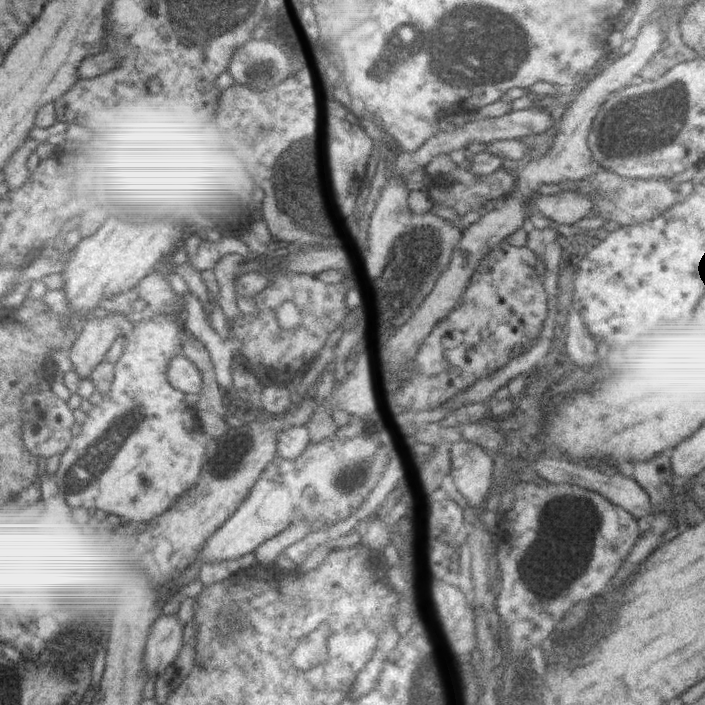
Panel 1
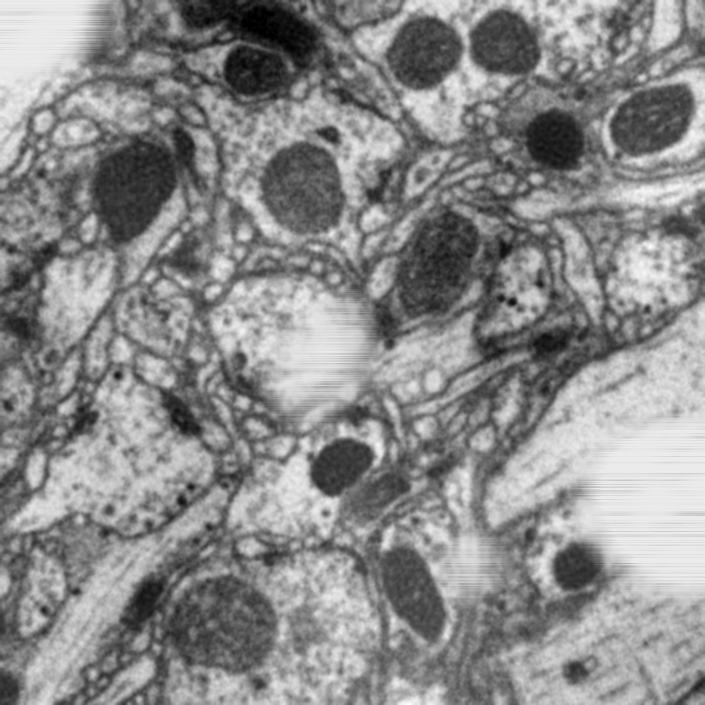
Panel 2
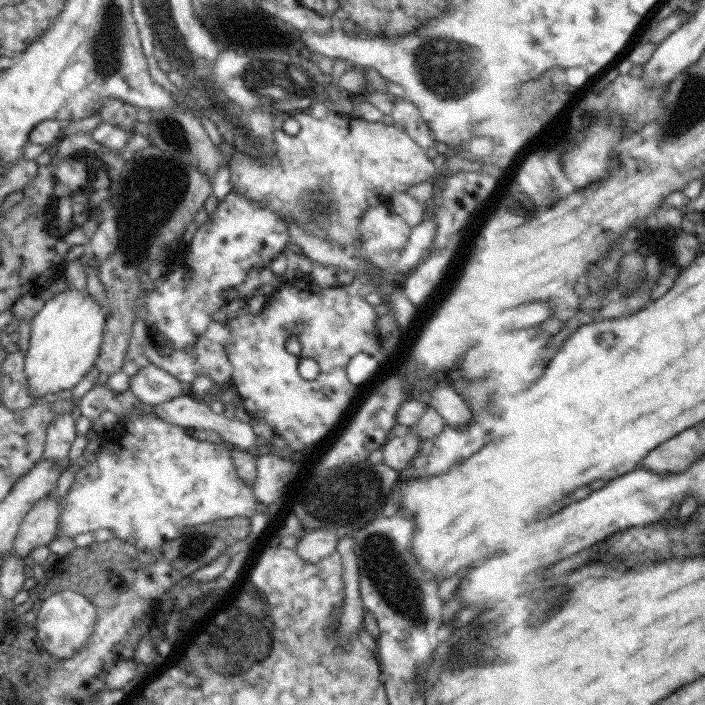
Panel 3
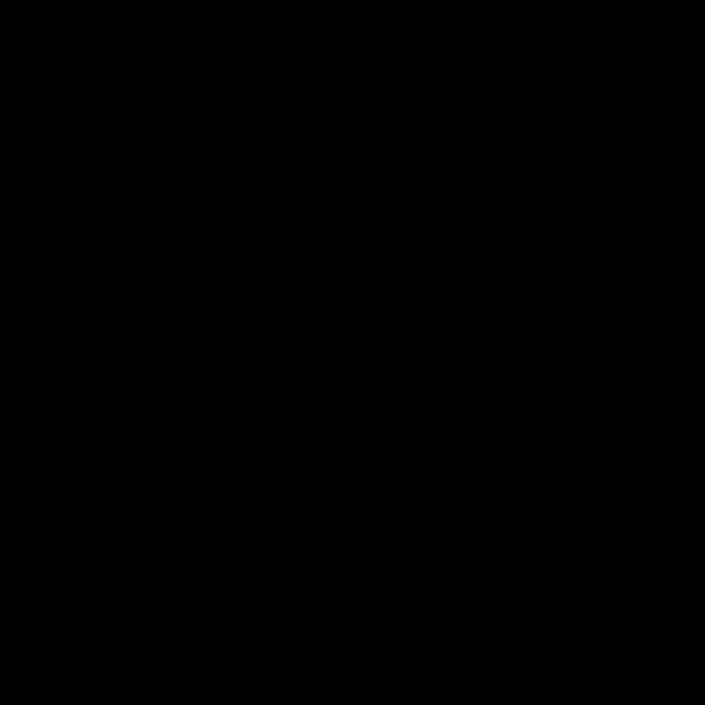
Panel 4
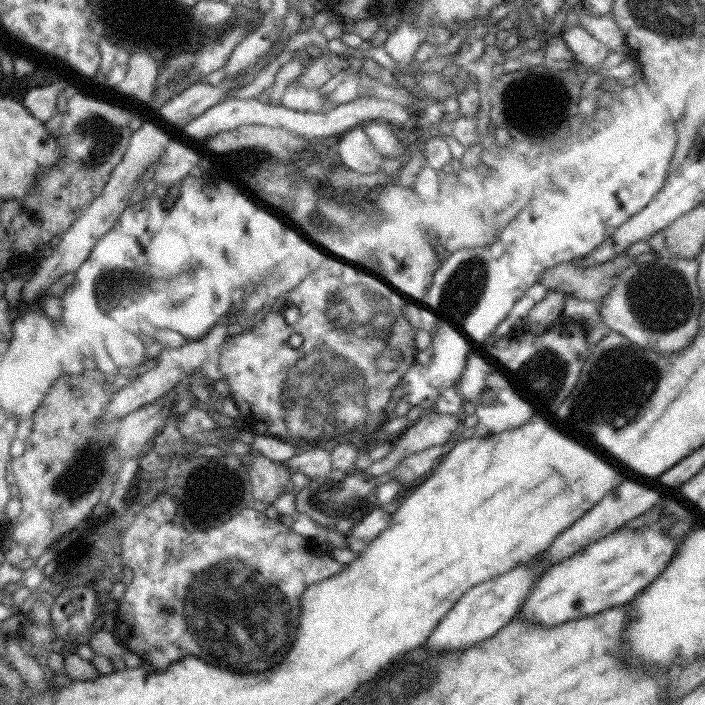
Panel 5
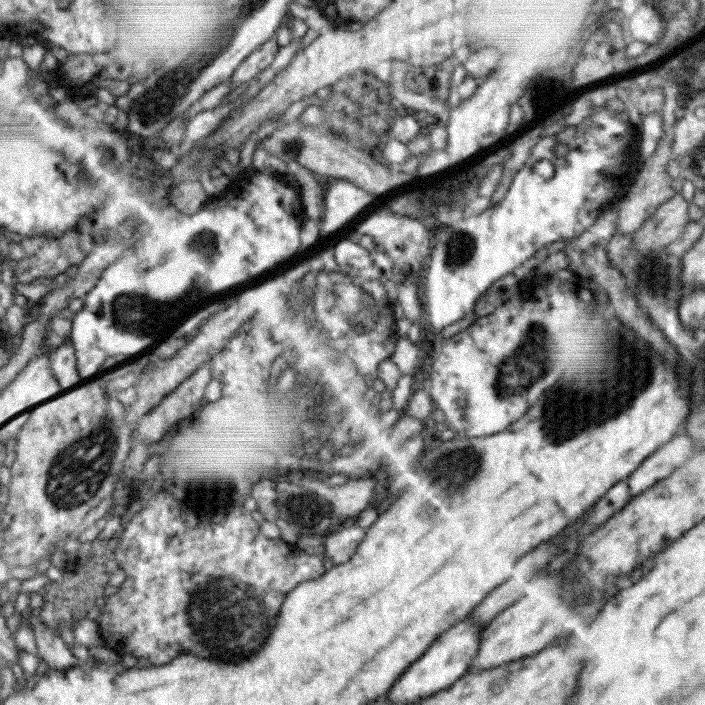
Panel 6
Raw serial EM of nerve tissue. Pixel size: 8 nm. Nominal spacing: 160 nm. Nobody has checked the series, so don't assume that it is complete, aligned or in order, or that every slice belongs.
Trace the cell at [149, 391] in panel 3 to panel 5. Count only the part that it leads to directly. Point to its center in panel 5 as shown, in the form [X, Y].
[125, 350]

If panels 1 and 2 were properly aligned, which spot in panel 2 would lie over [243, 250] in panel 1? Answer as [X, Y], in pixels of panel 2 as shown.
[226, 253]

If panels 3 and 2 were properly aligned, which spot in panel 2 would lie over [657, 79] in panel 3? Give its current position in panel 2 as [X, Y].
[671, 96]

